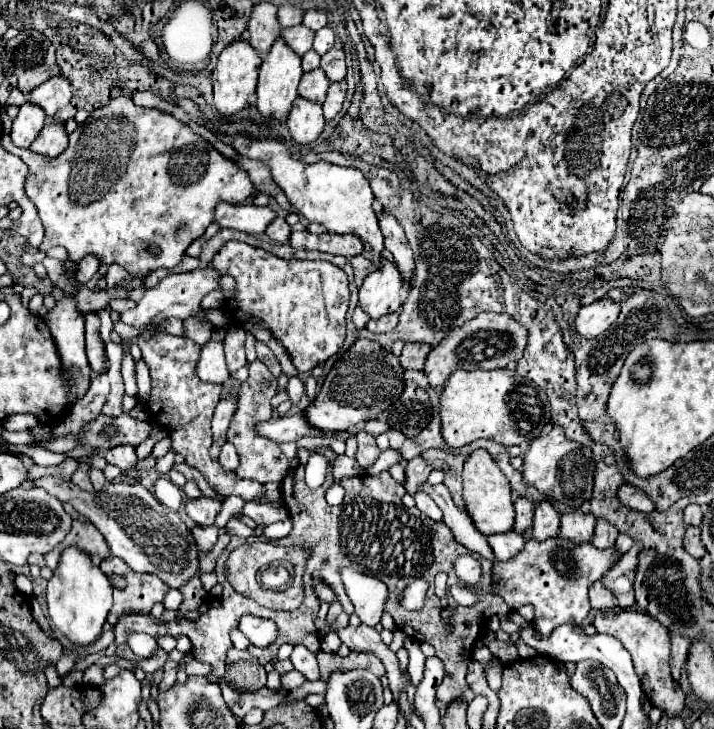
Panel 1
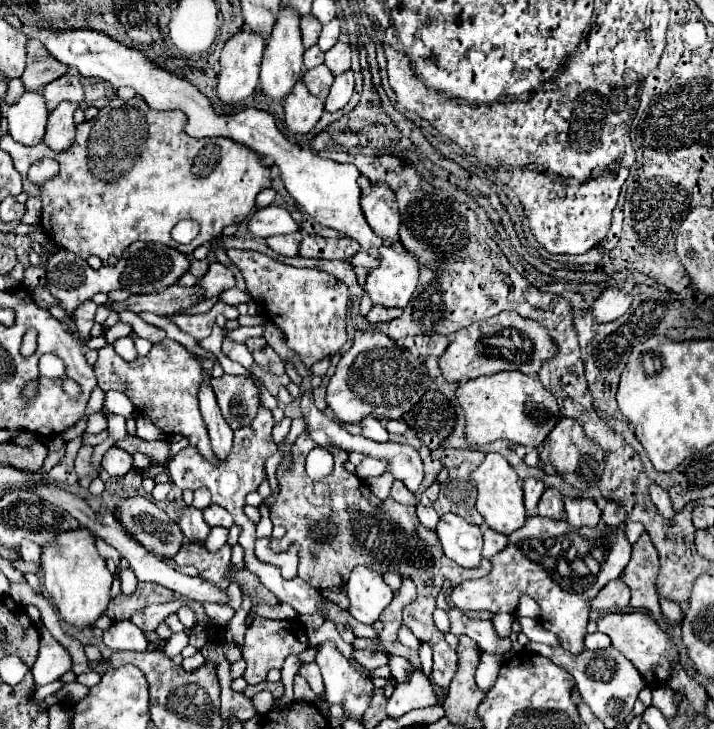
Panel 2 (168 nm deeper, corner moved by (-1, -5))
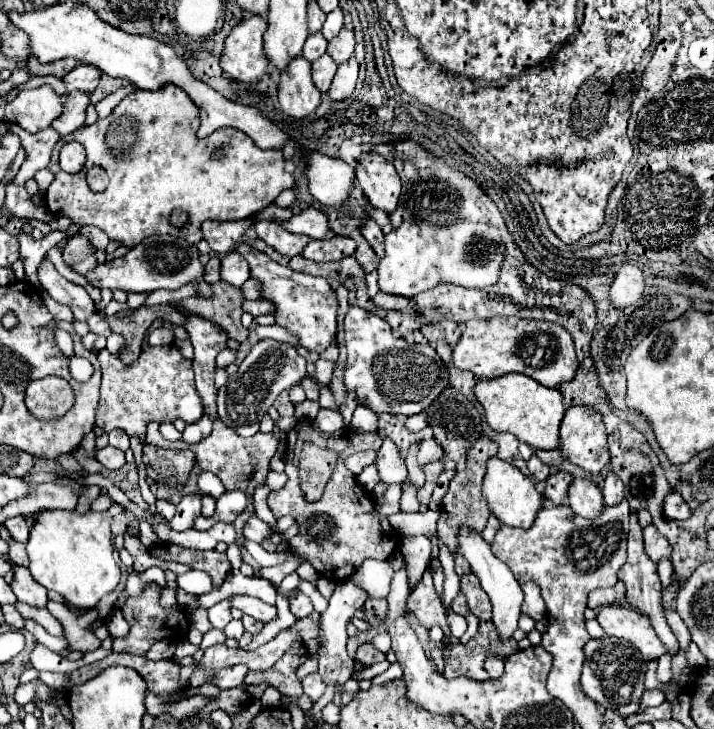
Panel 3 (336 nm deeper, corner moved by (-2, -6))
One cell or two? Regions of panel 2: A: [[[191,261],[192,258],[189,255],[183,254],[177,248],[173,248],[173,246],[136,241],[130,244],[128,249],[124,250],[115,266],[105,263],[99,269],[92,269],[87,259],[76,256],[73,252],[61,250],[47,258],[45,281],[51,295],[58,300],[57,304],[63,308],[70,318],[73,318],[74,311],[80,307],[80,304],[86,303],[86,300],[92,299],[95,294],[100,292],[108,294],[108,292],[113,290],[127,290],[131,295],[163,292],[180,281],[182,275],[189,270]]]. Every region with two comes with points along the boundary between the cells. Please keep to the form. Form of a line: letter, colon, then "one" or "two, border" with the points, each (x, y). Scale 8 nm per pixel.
A: one

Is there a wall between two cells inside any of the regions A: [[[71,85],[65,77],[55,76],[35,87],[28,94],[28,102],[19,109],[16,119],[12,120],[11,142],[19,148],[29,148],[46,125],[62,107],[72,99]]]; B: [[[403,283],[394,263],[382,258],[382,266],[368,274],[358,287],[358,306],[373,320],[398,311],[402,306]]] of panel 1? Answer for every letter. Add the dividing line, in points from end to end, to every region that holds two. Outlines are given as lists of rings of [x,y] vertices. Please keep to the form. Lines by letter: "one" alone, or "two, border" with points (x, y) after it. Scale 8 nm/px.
A: two, border (28, 102), (35, 103), (45, 113), (47, 118)
B: one

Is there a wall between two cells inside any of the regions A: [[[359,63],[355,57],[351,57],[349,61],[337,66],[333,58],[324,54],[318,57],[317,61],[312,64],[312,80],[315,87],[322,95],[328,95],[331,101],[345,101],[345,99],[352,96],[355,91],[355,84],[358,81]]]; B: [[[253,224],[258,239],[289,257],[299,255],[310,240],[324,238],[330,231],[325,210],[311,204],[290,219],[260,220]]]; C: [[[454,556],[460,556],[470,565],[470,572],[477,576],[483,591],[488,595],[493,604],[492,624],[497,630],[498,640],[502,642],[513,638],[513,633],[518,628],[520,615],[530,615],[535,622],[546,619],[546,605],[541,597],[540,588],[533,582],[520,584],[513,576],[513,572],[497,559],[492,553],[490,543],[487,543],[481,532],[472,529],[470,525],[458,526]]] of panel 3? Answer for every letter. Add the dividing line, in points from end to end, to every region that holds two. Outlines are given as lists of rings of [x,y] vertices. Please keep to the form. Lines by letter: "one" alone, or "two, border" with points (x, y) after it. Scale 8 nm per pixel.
A: two, border (338, 66), (328, 91), (325, 93)
B: two, border (272, 221), (290, 232), (305, 234), (310, 239)
C: two, border (520, 584), (523, 598), (519, 610), (522, 613)

